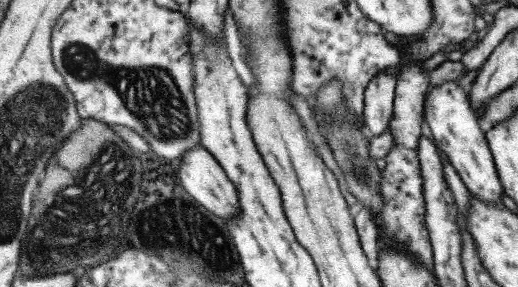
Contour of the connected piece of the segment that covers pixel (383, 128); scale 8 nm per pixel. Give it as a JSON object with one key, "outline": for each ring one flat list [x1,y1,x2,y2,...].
{"outline":[[382,71,376,73,376,81,368,84,364,120,374,136,388,132,388,125,394,113,395,87,397,78]]}

